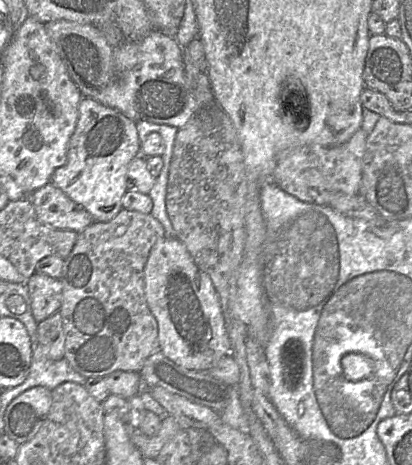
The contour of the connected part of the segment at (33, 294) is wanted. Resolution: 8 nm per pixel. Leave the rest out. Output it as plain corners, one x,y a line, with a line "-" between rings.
35,272
26,282
32,315
41,322
50,317
62,304
62,283
48,275

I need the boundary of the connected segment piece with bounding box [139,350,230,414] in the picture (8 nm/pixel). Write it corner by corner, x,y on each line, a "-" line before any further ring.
160,350
146,359
139,376
146,390
161,387
196,404
206,406
218,414
221,414
229,402
230,387
226,383
211,376
208,371
189,370
181,367
165,357

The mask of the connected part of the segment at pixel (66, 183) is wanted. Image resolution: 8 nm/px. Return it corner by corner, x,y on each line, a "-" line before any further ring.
83,97
76,128
68,143
67,162
53,172
50,182
82,205
94,222
109,222
122,209
122,198
128,191
128,167
139,155
141,147
136,122
116,109

